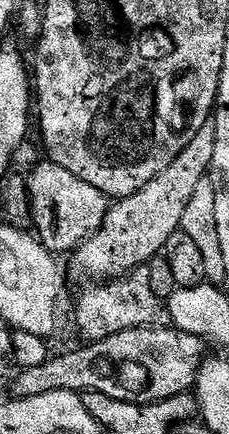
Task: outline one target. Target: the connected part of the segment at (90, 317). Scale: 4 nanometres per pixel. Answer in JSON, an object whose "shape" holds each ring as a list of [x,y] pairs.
{"shape":[[[146,267],[137,268],[134,272],[108,279],[106,282],[95,282],[79,296],[79,324],[87,335],[88,341],[104,340],[113,332],[124,332],[130,328],[148,326],[167,326],[171,316],[164,301],[159,300],[150,285],[150,274]]]}

